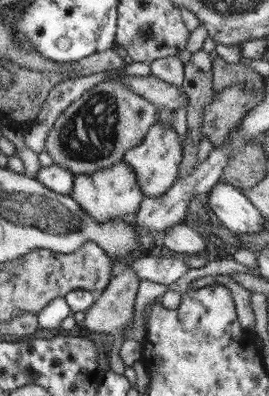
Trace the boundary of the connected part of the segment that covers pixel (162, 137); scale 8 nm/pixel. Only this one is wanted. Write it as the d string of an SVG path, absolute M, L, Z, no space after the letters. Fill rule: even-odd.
M158 119L156 125L152 125L150 131L146 133L144 141L138 147L124 153L124 161L138 175L138 181L142 185L144 195L162 195L178 179L178 169L180 169L180 163L182 163L182 141L178 139L178 135L170 127L170 123L164 123L164 121Z

